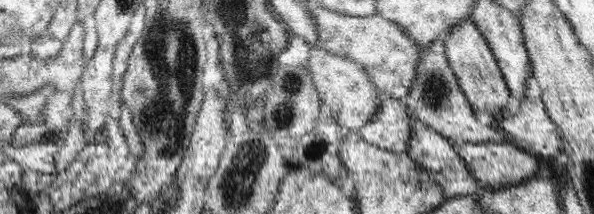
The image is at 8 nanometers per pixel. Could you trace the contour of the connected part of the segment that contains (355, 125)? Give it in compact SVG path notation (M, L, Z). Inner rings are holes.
M309 44L309 51L307 64L303 66L311 70L320 101L322 105L331 108L334 120L346 130L356 131L361 126L374 121L379 114L384 95L376 90L365 68L353 60L332 54L315 44Z

